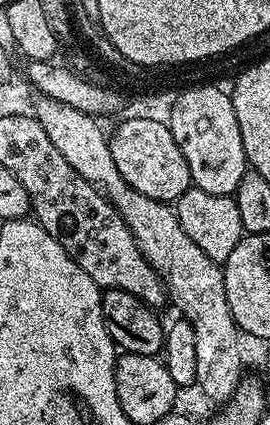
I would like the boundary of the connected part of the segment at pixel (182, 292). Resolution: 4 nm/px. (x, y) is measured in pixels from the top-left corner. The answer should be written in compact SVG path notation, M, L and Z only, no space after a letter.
M45 97L33 100L32 115L44 129L44 133L48 133L48 139L52 141L52 145L56 145L56 149L60 149L60 157L64 157L64 161L68 161L68 165L72 165L72 169L76 169L76 173L80 173L80 177L84 177L84 181L88 181L97 191L100 191L102 196L114 206L116 213L120 213L124 225L128 225L140 253L150 262L152 269L166 284L169 302L171 304L174 302L178 306L177 314L181 318L187 319L192 325L192 331L196 333L196 377L194 382L197 390L202 390L214 402L214 405L227 403L234 395L234 391L238 388L244 375L242 372L243 336L234 323L232 309L228 309L228 297L222 276L223 268L214 263L212 257L208 257L208 253L202 252L193 243L192 237L188 237L188 233L184 233L184 225L180 225L177 210L171 204L161 203L152 197L144 197L144 193L132 189L132 185L128 185L128 181L124 181L124 177L120 177L120 169L116 169L116 161L112 161L112 149L107 132L102 132L102 127L98 124L101 122L95 116L85 115L78 109Z

